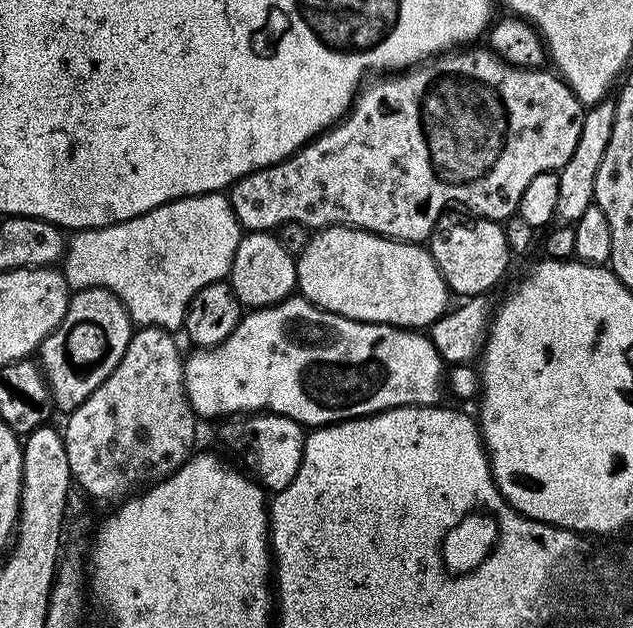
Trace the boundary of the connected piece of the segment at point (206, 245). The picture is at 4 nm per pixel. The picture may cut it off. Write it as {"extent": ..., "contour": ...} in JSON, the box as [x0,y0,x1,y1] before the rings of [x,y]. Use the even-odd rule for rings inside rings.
{"extent":[61,192,244,331],"contour":[[[226,192],[202,193],[196,197],[182,197],[176,201],[165,203],[161,207],[157,207],[148,213],[137,215],[133,219],[125,219],[121,223],[113,223],[106,225],[100,229],[81,229],[74,234],[75,237],[66,242],[65,256],[61,261],[61,272],[67,279],[67,284],[72,290],[80,289],[108,289],[113,295],[117,295],[117,299],[124,307],[127,308],[127,314],[131,317],[132,322],[136,326],[156,325],[158,329],[168,331],[177,331],[183,329],[183,320],[187,314],[189,303],[193,299],[193,295],[197,291],[201,291],[201,287],[205,287],[214,281],[222,281],[230,274],[231,264],[233,263],[233,255],[237,251],[237,243],[242,239],[244,230],[241,228],[237,215],[231,206],[231,198]]]}

